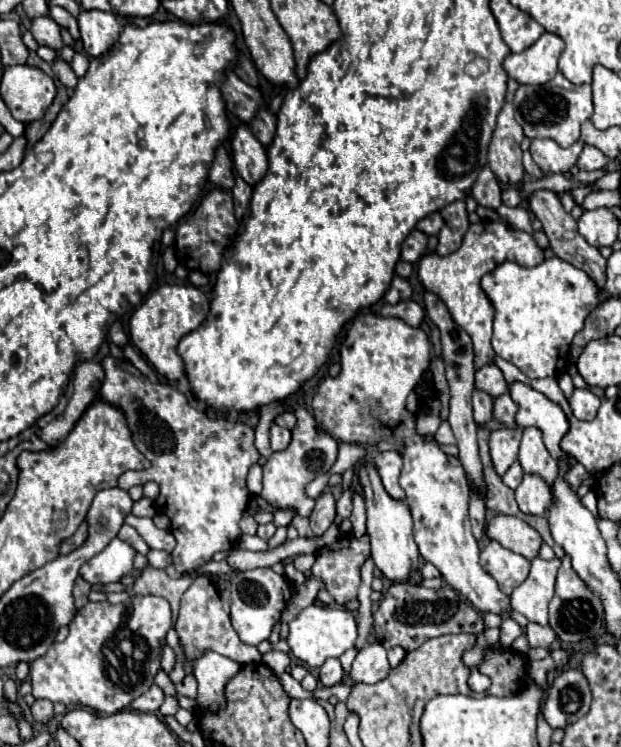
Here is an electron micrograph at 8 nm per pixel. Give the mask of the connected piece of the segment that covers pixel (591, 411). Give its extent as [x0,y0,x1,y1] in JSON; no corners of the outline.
[570,390,600,420]

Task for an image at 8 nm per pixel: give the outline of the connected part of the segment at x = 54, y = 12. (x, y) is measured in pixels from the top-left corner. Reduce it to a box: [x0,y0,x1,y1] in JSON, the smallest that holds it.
[48,6,80,40]

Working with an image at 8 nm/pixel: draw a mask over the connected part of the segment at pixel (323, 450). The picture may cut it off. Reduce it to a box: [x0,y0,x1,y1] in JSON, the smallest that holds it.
[260,408,338,516]

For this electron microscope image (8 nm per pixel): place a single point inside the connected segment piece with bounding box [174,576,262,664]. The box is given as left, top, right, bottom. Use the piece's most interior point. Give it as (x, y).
(202, 625)

